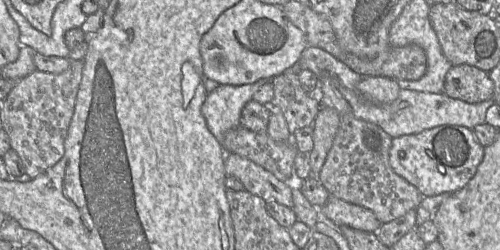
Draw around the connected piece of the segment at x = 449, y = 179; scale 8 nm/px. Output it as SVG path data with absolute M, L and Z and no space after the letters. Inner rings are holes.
M442 125L392 139L389 164L393 171L414 185L423 196L456 192L475 175L484 157L484 148L471 129L459 125Z

